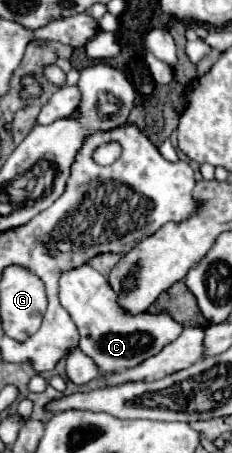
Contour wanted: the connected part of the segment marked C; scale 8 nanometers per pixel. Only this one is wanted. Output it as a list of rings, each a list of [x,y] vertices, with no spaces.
[[[90,264],[62,274],[60,304],[68,310],[68,314],[72,316],[80,330],[78,346],[82,348],[84,354],[94,358],[102,372],[130,370],[138,366],[146,358],[158,354],[162,346],[174,342],[174,338],[178,338],[178,334],[182,334],[184,330],[184,326],[176,322],[168,312],[130,314],[128,310],[122,310],[122,306],[118,304],[118,296],[114,294],[110,284]]]

